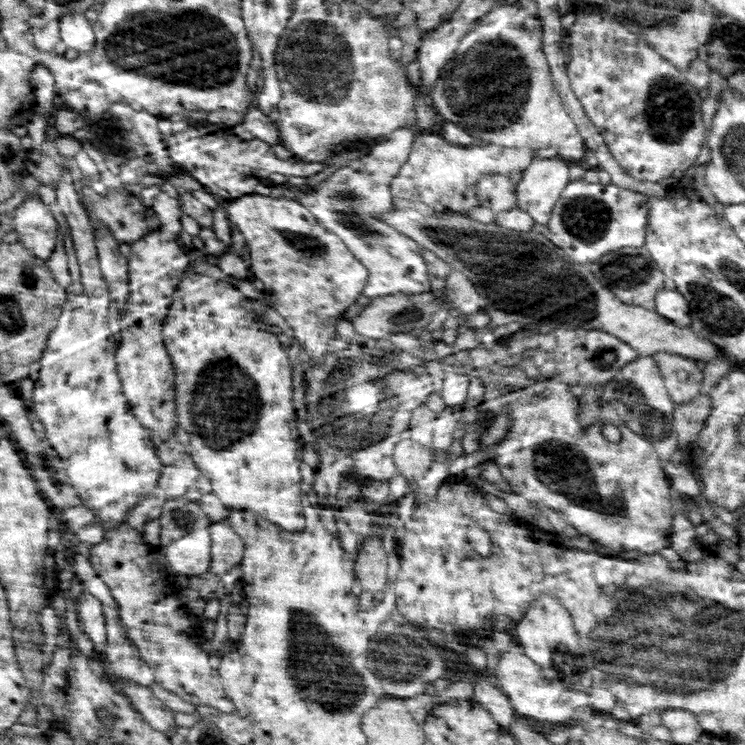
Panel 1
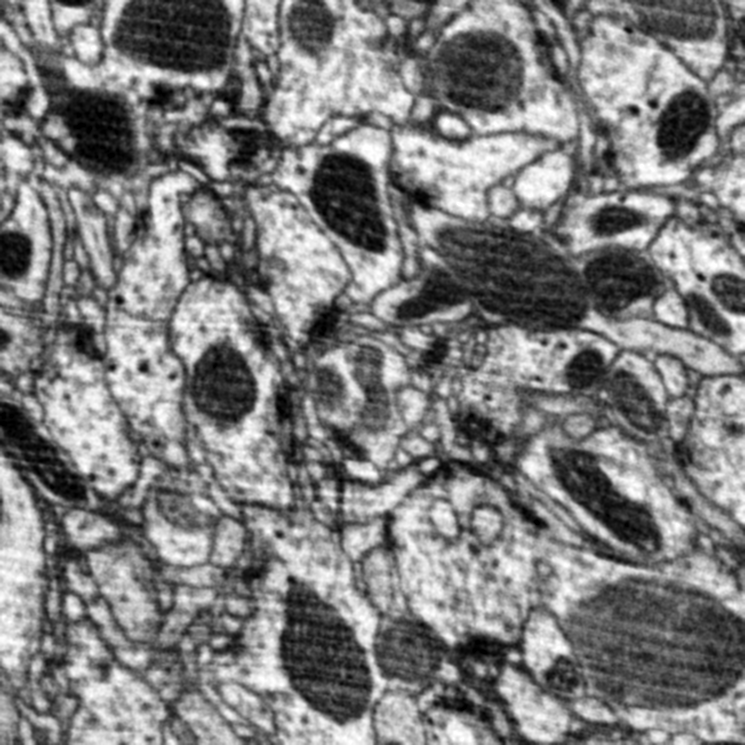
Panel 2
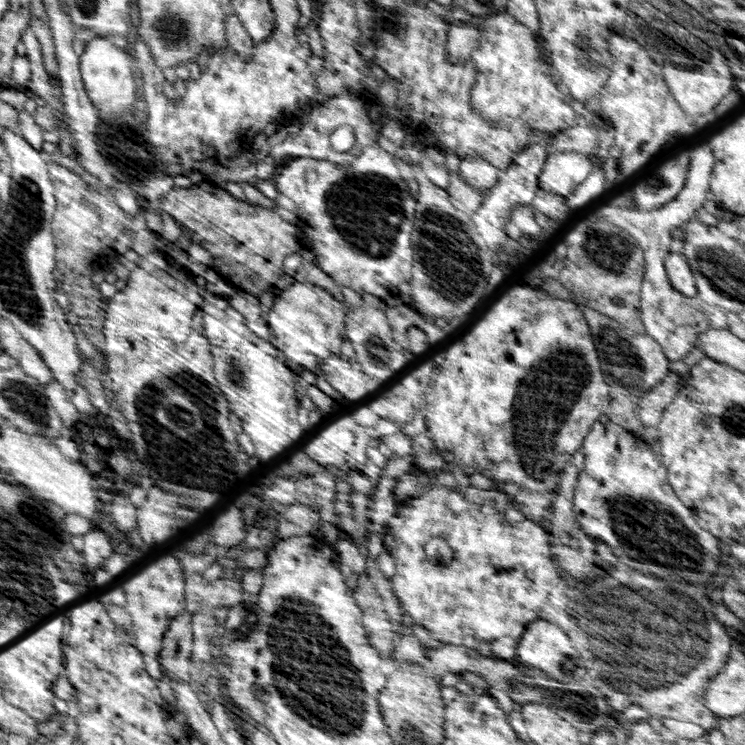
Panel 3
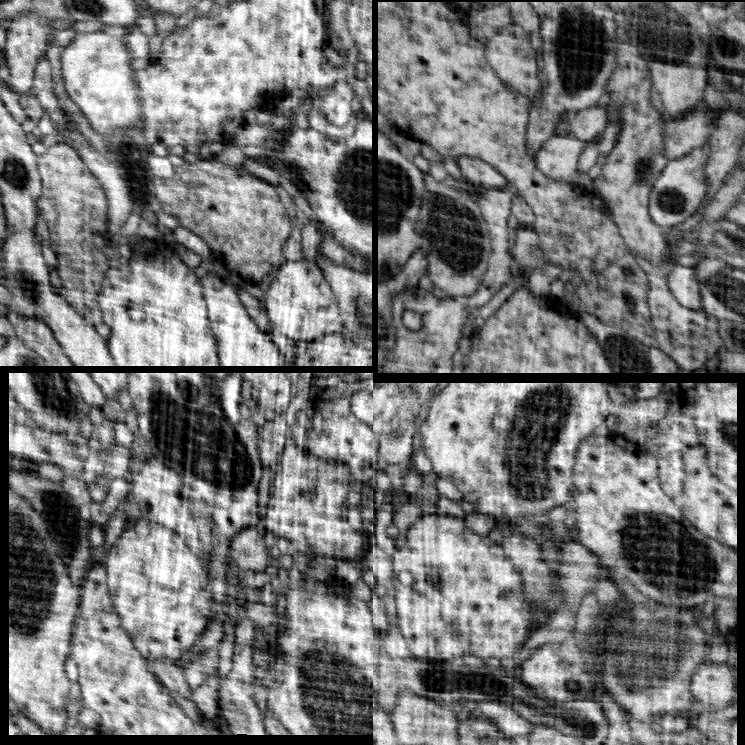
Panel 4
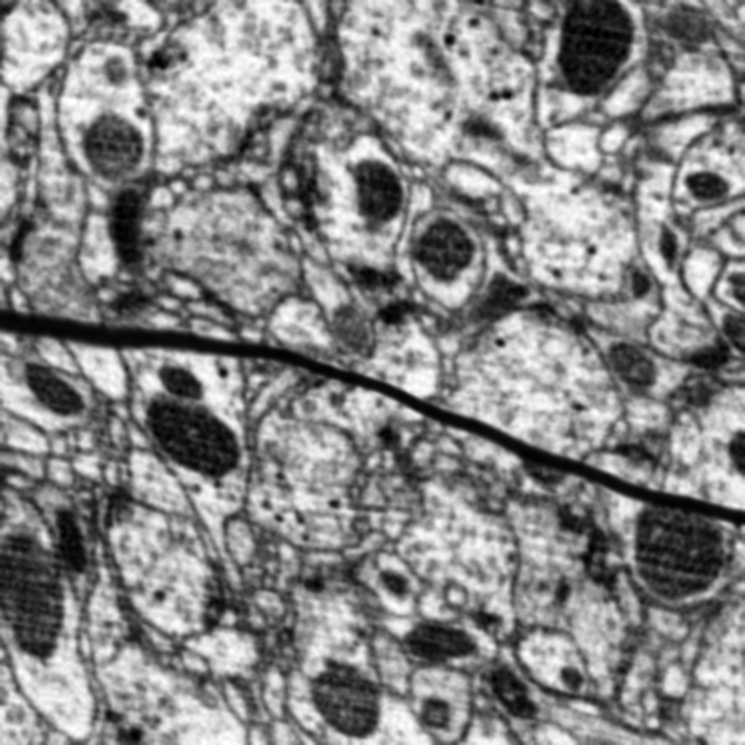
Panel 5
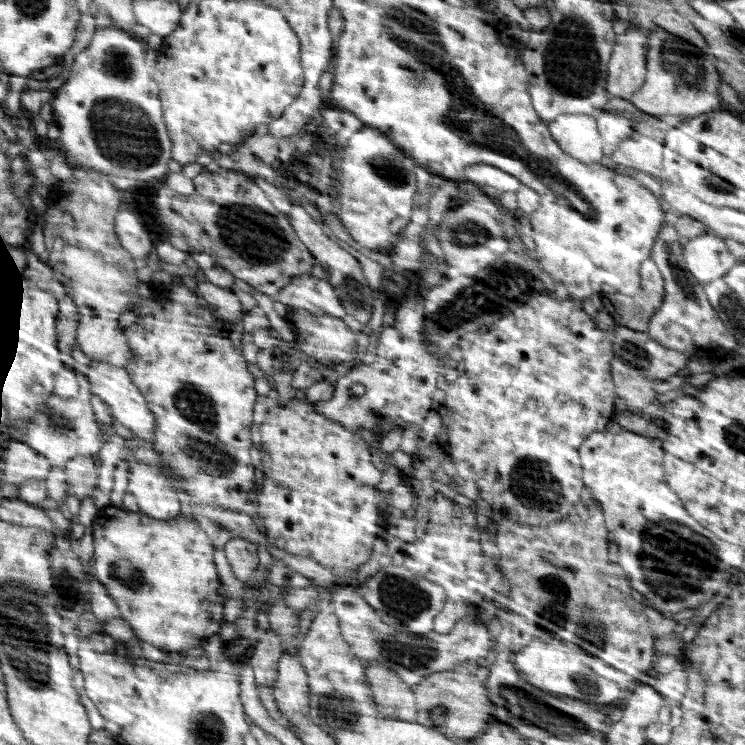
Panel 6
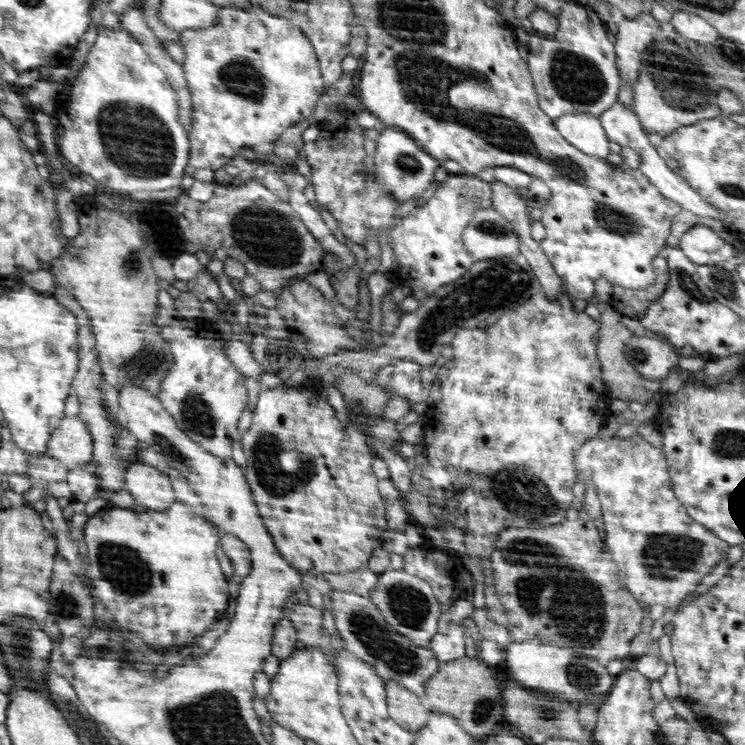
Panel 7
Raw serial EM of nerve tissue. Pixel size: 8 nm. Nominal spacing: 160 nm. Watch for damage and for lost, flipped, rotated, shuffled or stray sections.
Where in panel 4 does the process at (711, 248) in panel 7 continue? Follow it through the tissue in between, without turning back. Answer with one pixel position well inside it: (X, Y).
(683, 283)

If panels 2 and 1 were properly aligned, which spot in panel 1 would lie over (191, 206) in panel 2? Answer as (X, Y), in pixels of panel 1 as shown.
(193, 206)

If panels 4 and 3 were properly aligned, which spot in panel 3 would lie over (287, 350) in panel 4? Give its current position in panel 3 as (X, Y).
(296, 364)

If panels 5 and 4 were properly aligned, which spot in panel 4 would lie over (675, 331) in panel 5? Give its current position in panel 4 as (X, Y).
(673, 328)

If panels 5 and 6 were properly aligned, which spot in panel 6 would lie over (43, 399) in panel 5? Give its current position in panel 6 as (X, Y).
(40, 422)

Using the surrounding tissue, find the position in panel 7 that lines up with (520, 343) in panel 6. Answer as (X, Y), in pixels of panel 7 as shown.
(518, 340)

